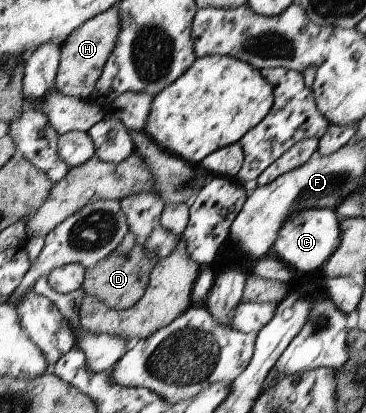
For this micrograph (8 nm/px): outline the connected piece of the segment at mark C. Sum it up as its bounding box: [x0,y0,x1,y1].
[272,209,340,276]

